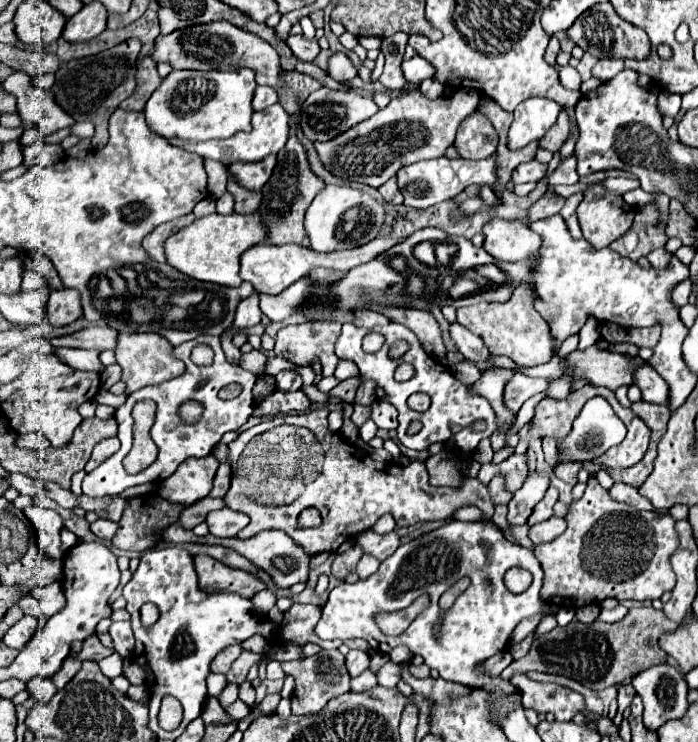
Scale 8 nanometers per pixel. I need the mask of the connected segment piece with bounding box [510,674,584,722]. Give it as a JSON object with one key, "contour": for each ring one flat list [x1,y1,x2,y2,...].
{"contour":[[522,674,510,678,514,686,522,690,524,708,534,708,538,714,552,712,556,720,572,720,574,714,584,712,584,698,568,688,558,684,540,684]]}

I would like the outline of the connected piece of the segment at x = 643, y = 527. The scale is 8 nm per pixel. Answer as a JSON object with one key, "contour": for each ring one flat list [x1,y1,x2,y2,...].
{"contour":[[590,476,586,492,580,500,570,504,570,512,566,514,568,528,564,534,554,538,548,544,534,546,534,556,538,558,544,570,544,586,540,590,540,598,548,604,570,604,570,606,586,606,598,604,606,598,616,600,656,600,666,590,672,590,676,584,676,576,670,566,670,556,678,548,678,534,674,530,674,518,670,514,658,512,640,512,634,506,626,506,616,502,608,490,604,490,596,476]]}

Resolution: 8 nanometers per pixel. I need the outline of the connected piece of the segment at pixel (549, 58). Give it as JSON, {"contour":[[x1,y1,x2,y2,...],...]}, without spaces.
{"contour":[[552,36,552,38,550,38,550,44,548,44,548,48,546,48,544,60,546,60,550,66,556,66,556,56,558,56,558,52,560,52,560,44,558,44,558,40]]}

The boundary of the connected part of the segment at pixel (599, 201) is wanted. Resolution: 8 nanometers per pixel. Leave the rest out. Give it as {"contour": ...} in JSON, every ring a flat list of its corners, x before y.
{"contour":[[596,182,584,192,584,200,576,214,584,238,594,248,604,248,630,230,636,209,626,204,620,194,606,190,600,182]]}

